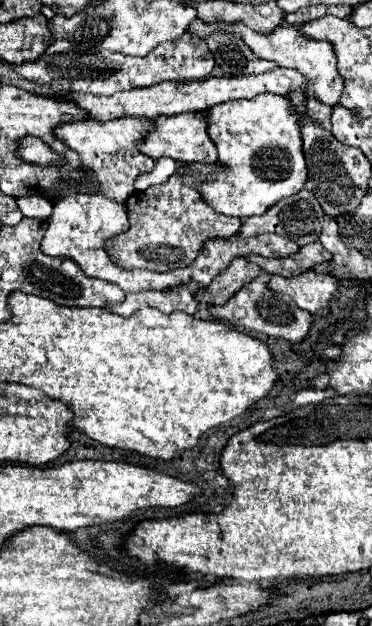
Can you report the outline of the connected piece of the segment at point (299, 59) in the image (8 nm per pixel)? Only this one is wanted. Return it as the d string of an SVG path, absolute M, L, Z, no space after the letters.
M194 20L188 28L190 34L196 34L198 38L206 38L214 32L230 32L230 34L240 34L242 40L246 42L246 46L264 60L274 60L276 64L280 64L282 68L292 68L298 70L306 84L310 84L310 94L314 98L318 98L320 102L328 104L328 106L336 106L342 94L342 76L336 70L336 56L332 50L330 42L316 42L316 40L308 40L302 38L298 34L296 26L282 26L282 28L274 28L274 32L270 32L270 36L262 36L262 32L254 32L250 26L236 22L236 24L222 24L222 22L202 22L202 20Z

